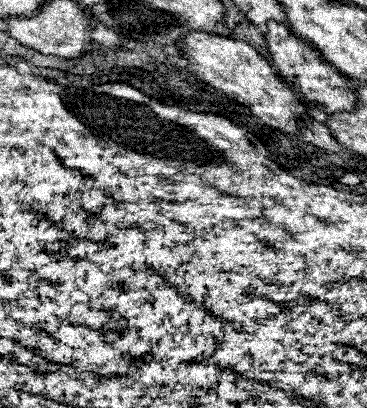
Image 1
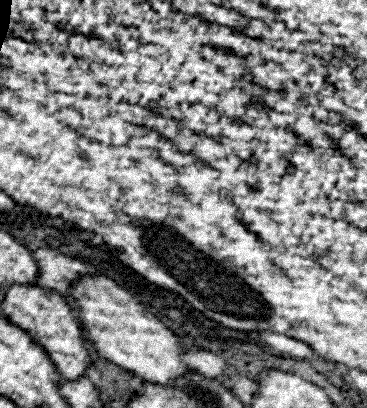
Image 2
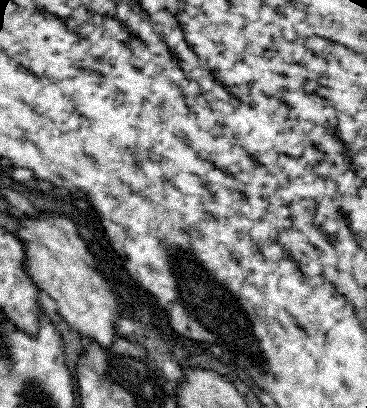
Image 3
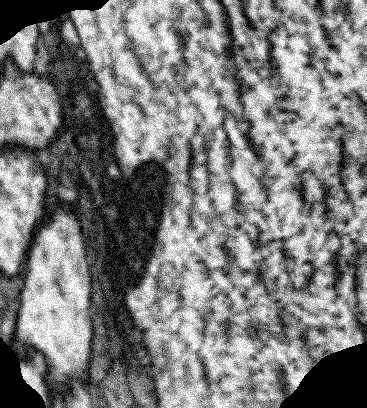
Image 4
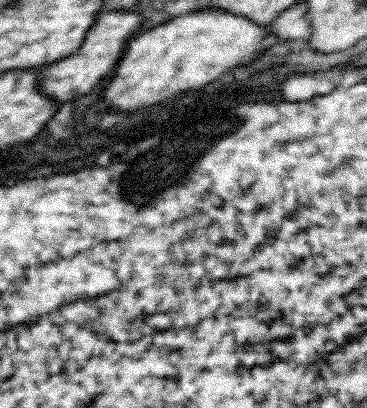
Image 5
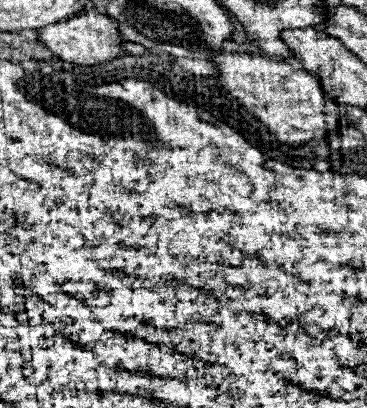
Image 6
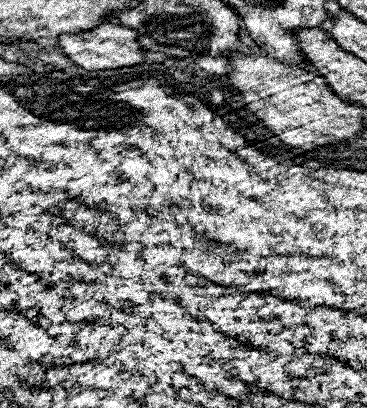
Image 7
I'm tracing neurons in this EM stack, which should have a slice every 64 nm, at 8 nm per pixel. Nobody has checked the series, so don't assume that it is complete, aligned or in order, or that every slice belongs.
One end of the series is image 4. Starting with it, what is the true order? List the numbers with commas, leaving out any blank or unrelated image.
4, 5, 2, 1, 3, 6, 7

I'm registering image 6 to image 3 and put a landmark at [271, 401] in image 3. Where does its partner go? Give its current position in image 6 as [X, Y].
[24, 66]

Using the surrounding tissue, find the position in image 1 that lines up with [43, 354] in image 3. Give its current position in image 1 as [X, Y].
[263, 16]

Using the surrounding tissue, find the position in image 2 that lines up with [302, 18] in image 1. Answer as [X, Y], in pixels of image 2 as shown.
[25, 371]

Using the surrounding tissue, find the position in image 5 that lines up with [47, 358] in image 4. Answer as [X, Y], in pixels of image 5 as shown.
[259, 19]

